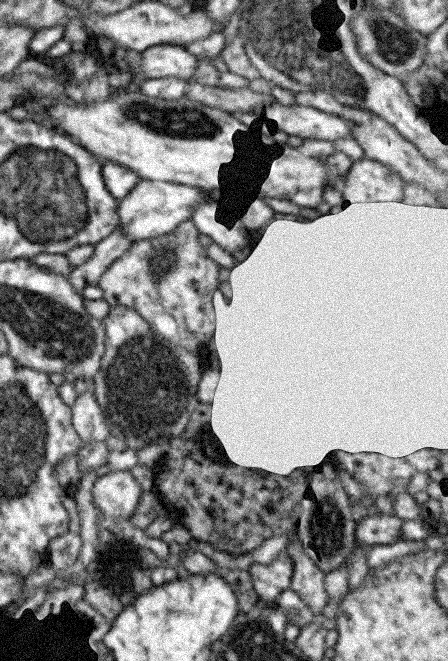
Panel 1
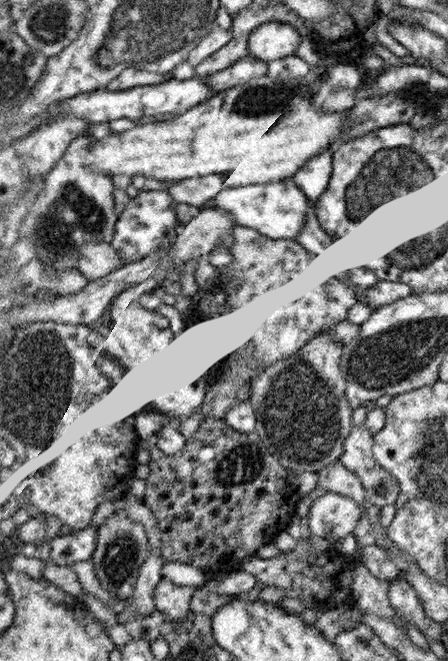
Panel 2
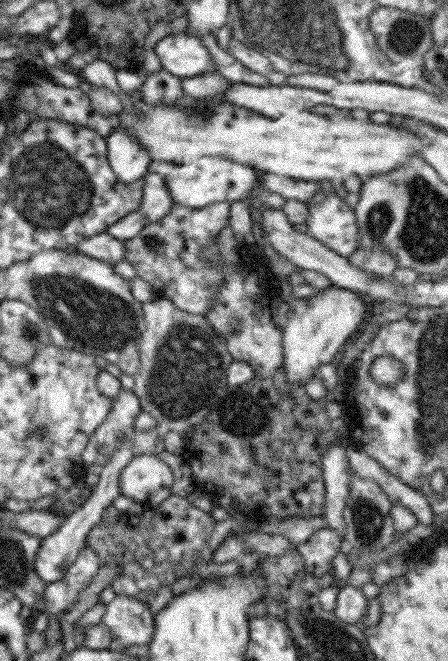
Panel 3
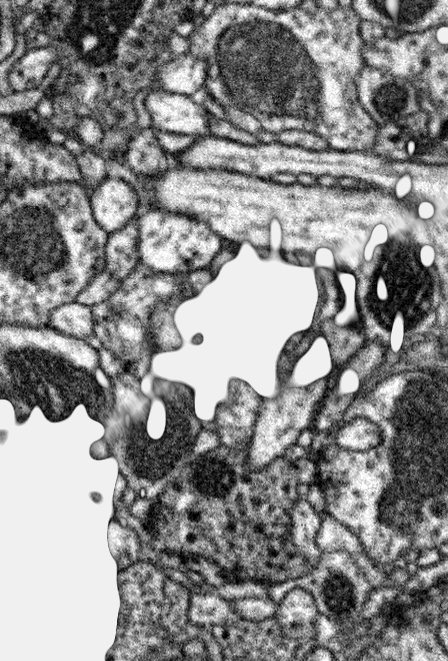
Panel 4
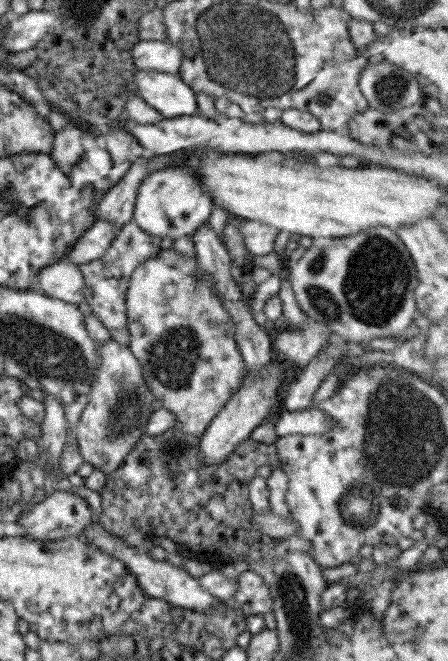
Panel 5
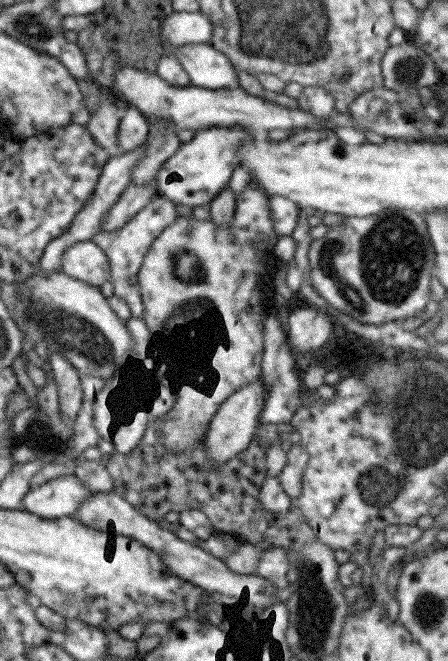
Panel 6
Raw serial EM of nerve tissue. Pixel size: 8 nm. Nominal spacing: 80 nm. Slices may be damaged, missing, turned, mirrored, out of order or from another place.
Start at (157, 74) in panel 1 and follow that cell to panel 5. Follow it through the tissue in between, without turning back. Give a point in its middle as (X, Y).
(167, 93)

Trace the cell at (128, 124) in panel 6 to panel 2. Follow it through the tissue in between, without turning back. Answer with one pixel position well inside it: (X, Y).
(314, 179)

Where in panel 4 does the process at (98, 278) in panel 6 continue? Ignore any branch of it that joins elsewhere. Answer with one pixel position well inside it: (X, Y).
(74, 320)

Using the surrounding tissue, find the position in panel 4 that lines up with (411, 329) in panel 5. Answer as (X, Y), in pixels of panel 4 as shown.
(438, 335)

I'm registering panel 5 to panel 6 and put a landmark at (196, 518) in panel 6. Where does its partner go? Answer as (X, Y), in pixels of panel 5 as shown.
(179, 542)

